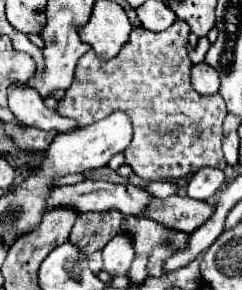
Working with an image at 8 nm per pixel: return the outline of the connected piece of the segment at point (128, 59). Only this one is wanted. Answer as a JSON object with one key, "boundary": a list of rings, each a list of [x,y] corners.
{"boundary":[[[176,20],[170,28],[162,32],[150,32],[146,28],[134,28],[130,34],[130,42],[122,46],[120,54],[112,60],[100,60],[92,50],[88,50],[76,68],[76,78],[66,92],[66,98],[60,100],[58,112],[76,120],[80,126],[88,126],[106,118],[108,114],[122,110],[132,118],[134,138],[130,146],[124,150],[126,164],[132,166],[134,174],[142,180],[164,180],[174,182],[180,178],[188,178],[196,174],[204,166],[224,170],[226,158],[222,154],[222,122],[226,118],[226,104],[220,94],[200,96],[190,84],[190,68],[192,60],[188,58],[188,34],[190,28],[184,20]]]}

